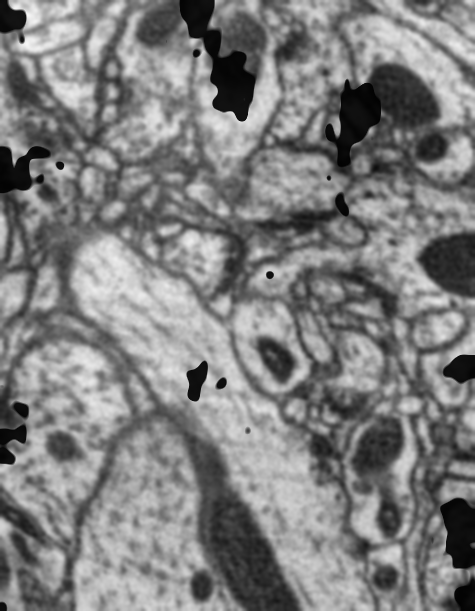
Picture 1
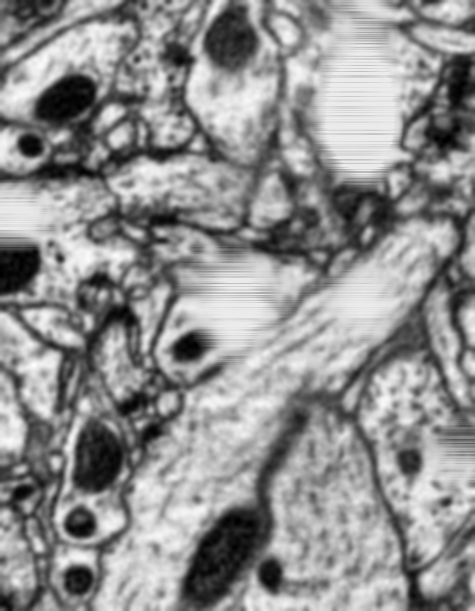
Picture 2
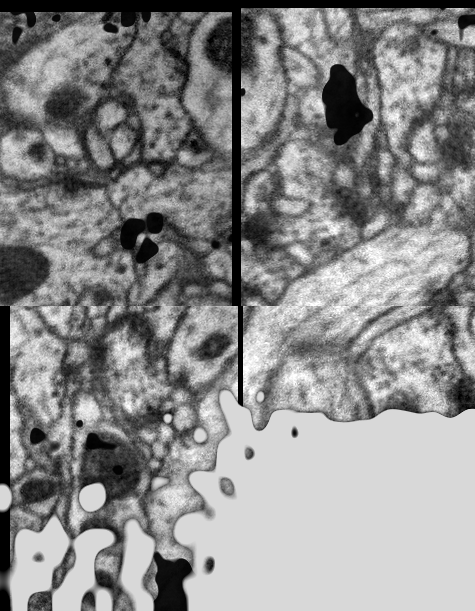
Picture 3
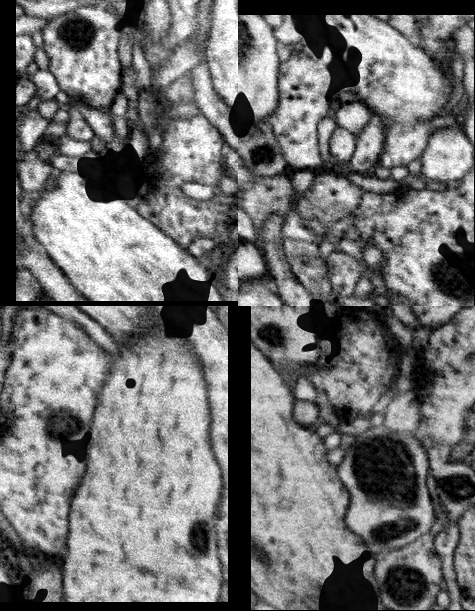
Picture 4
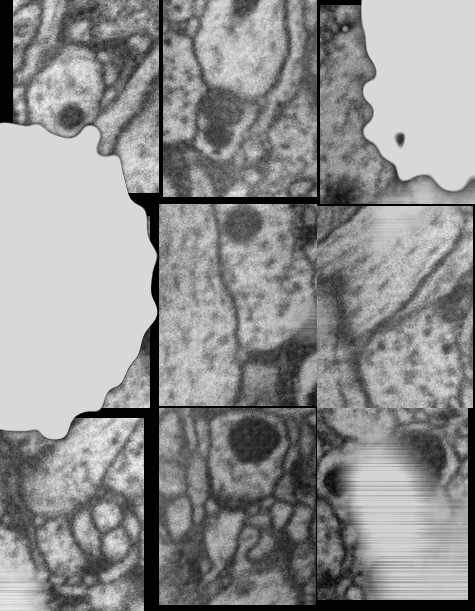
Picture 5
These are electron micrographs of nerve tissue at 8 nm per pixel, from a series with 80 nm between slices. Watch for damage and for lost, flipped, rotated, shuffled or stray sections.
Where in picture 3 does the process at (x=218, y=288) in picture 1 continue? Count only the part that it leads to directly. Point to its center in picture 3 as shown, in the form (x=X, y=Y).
(x=269, y=277)

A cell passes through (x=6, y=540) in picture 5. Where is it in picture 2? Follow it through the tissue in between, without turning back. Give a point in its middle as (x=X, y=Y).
(x=21, y=151)

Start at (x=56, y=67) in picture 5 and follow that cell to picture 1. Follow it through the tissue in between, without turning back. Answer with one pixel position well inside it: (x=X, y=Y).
(x=265, y=341)

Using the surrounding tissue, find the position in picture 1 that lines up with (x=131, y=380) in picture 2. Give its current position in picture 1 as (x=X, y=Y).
(x=338, y=386)

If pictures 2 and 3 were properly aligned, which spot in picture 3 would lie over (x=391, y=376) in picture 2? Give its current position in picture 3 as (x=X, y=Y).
(x=394, y=342)

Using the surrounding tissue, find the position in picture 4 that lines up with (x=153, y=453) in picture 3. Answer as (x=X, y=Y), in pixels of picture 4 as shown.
(x=338, y=446)

